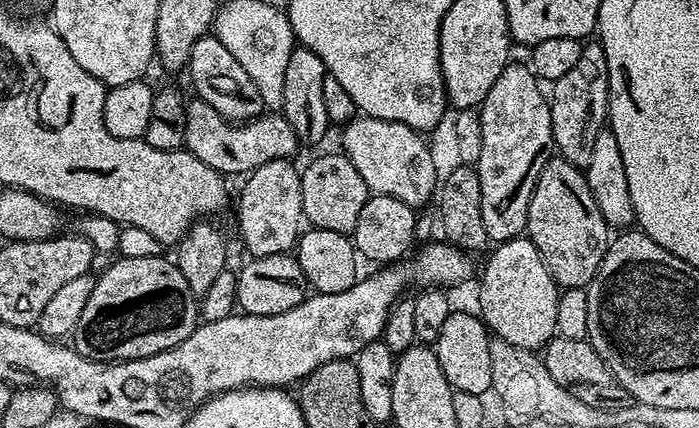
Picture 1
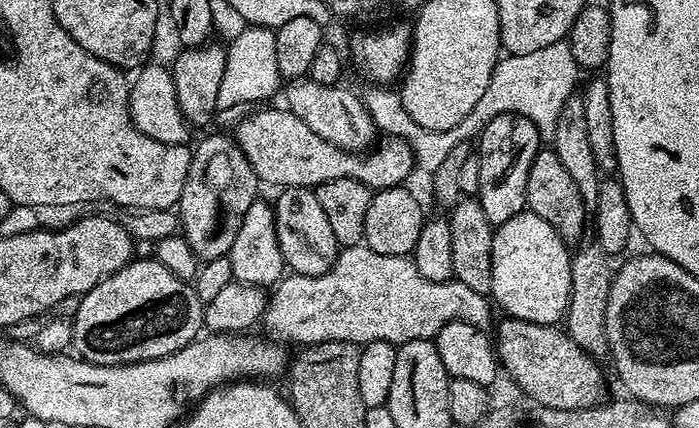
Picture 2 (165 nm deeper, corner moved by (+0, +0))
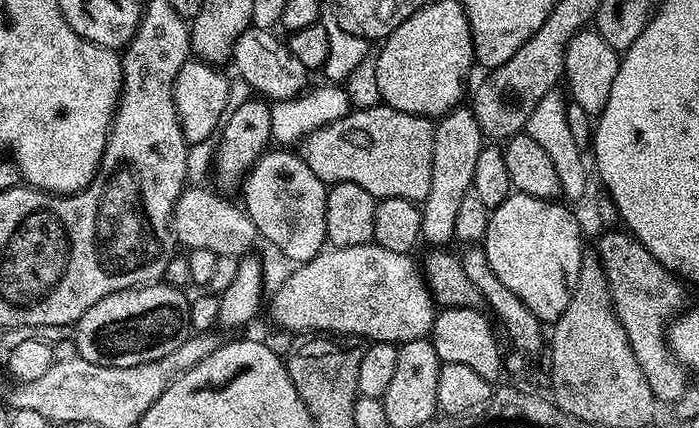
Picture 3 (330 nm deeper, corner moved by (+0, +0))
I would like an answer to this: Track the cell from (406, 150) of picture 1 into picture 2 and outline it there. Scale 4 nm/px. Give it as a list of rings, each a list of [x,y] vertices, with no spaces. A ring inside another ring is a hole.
[[[307,78],[291,81],[287,87],[283,89],[282,96],[288,99],[288,111],[300,116],[302,122],[306,122],[306,126],[318,134],[318,138],[326,138],[326,142],[334,142],[334,146],[347,152],[363,153],[372,147],[378,131],[359,95],[355,96],[350,89],[340,84],[322,86]]]

